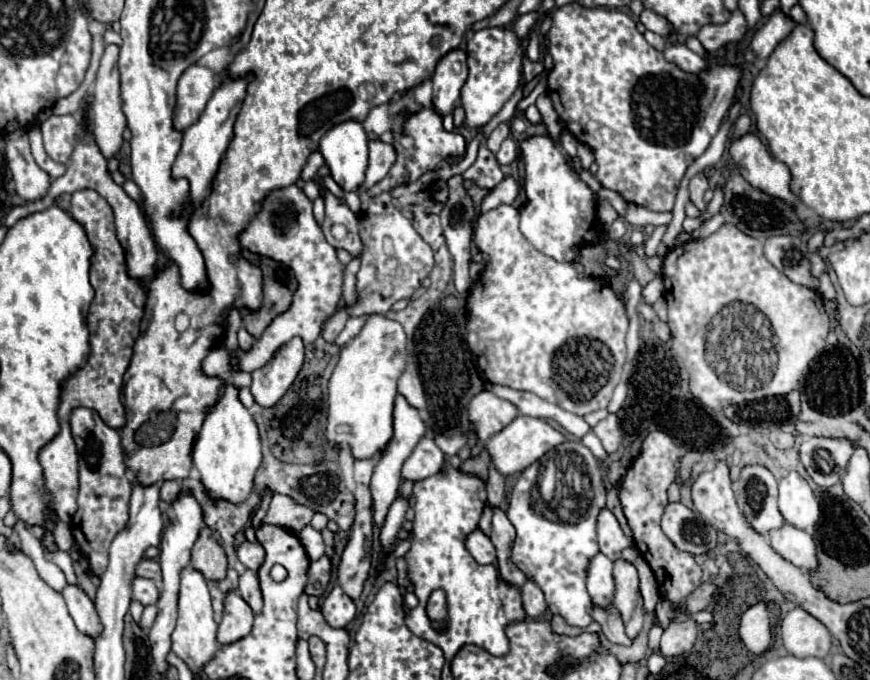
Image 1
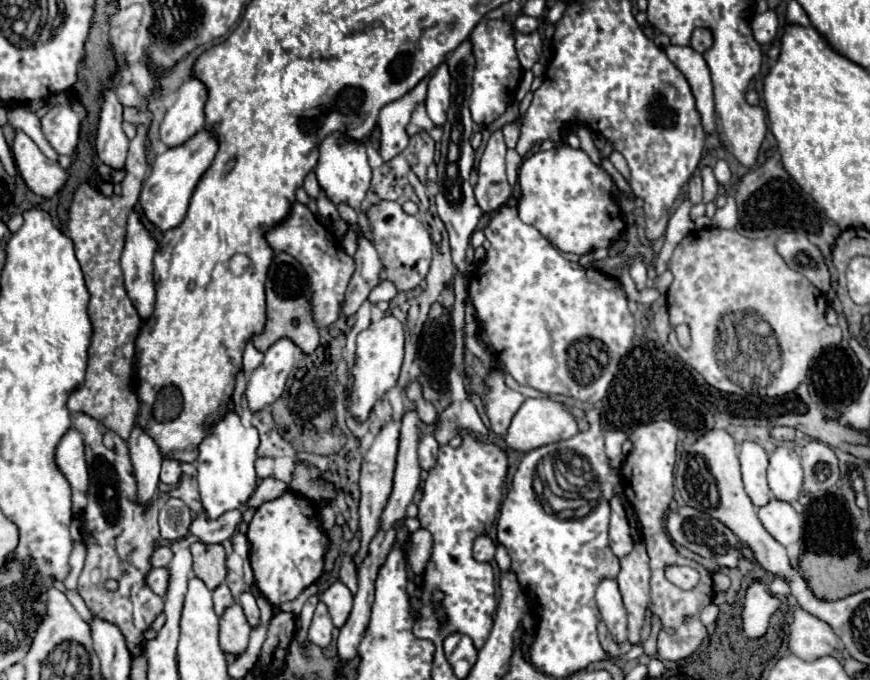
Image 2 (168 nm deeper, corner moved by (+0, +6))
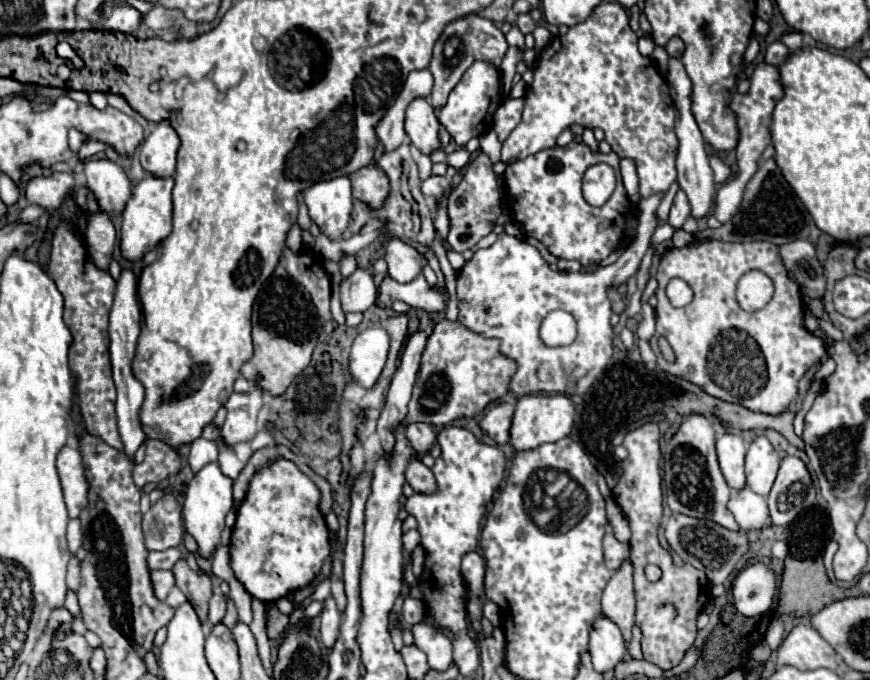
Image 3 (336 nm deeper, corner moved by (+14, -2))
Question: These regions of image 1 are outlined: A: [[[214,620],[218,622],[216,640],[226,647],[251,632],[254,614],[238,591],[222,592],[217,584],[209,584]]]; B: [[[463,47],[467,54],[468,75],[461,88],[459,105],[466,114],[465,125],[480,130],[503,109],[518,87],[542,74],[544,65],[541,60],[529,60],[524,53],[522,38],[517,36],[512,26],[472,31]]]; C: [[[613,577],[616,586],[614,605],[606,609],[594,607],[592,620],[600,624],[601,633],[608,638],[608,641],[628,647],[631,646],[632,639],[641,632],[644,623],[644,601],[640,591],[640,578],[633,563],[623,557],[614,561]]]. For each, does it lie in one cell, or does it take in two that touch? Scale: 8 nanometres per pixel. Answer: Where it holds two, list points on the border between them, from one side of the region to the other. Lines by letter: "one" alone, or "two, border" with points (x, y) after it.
A: two, border (226, 594), (223, 600), (223, 611), (219, 623)
B: two, border (523, 52), (521, 54), (521, 71), (524, 81)
C: two, border (614, 605), (613, 607), (618, 612), (624, 626), (624, 632), (631, 639)

